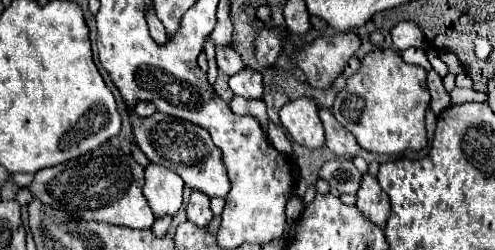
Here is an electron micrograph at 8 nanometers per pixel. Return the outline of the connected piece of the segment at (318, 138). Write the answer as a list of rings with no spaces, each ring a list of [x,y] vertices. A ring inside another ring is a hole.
[[[298,98],[290,100],[280,110],[282,126],[288,130],[288,134],[304,148],[316,150],[326,144],[326,134],[322,120],[318,116],[318,104],[312,98]]]

